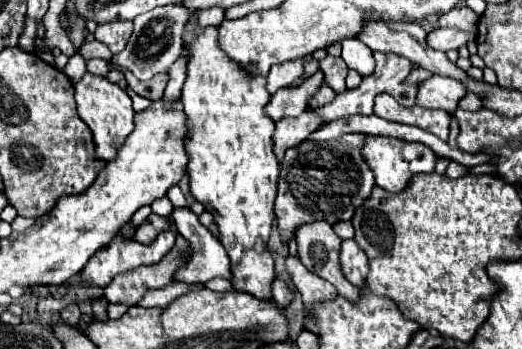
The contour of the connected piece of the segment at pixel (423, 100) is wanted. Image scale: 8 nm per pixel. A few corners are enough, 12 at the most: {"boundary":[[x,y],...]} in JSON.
{"boundary":[[433,75],[419,83],[417,105],[453,113],[465,87]]}

